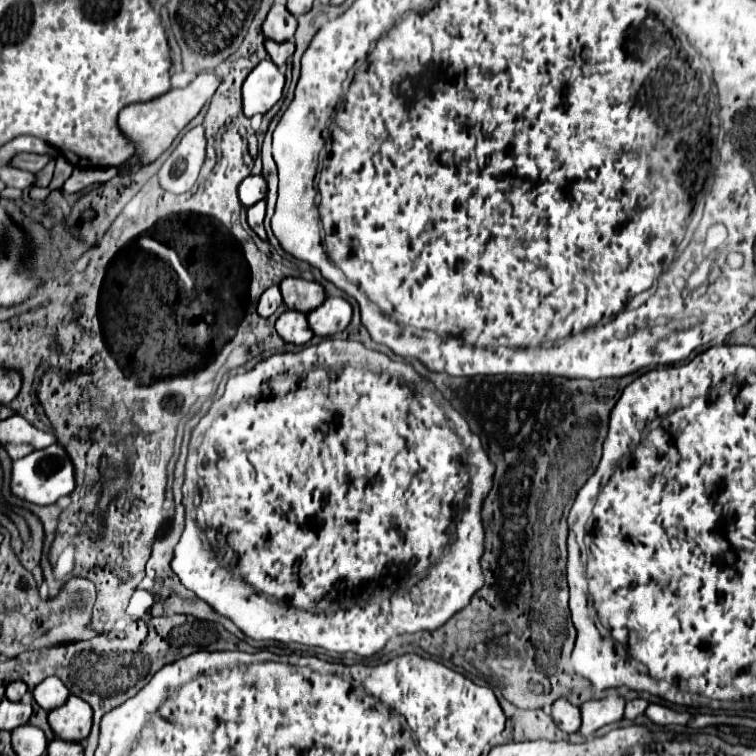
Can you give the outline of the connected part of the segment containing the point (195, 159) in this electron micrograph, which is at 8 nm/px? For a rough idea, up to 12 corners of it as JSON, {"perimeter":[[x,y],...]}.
{"perimeter":[[203,125],[189,129],[159,171],[169,193],[189,191],[205,161]]}

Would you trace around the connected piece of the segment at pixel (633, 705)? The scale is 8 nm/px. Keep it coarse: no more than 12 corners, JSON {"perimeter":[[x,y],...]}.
{"perimeter":[[643,699],[629,701],[625,719],[635,719],[647,709]]}

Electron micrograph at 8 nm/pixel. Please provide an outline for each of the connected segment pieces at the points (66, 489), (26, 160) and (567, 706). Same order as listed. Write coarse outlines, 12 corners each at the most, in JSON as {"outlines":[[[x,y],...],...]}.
{"outlines":[[[55,443],[13,461],[11,489],[51,505],[75,489],[75,467]],[[17,153],[11,165],[31,173],[41,171],[49,155]],[[557,699],[551,717],[561,731],[577,733],[579,707]]]}

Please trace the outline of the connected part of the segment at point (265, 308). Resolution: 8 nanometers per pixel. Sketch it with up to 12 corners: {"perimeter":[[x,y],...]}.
{"perimeter":[[269,287],[257,303],[261,317],[271,317],[281,303],[279,287]]}

